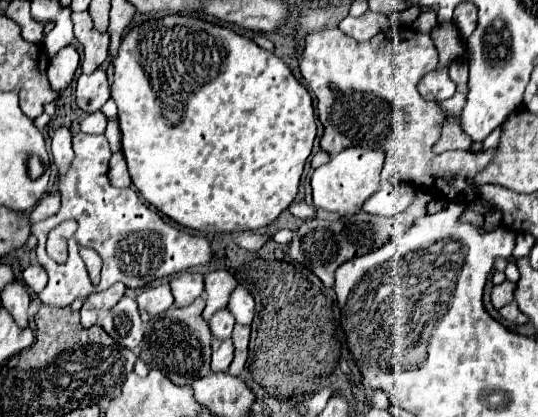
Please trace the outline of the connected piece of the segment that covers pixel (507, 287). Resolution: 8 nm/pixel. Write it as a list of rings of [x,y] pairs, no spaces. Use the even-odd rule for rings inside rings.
[[[504,280],[502,284],[496,284],[492,288],[492,304],[496,310],[506,306],[508,302],[514,300],[514,284],[510,280]]]

